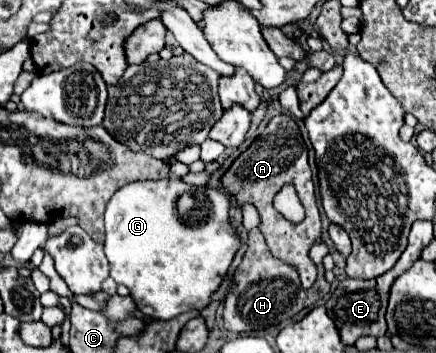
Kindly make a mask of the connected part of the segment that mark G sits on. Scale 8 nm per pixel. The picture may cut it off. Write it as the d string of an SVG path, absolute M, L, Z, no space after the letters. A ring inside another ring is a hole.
M164 178L154 182L132 182L120 188L106 206L106 242L104 252L110 262L110 276L116 284L124 284L136 308L154 320L172 320L188 310L204 310L212 302L212 294L218 290L226 276L236 252L240 250L240 238L230 224L230 196L216 188L190 186L180 178ZM184 192L196 192L196 220L182 220L178 216L178 196Z

